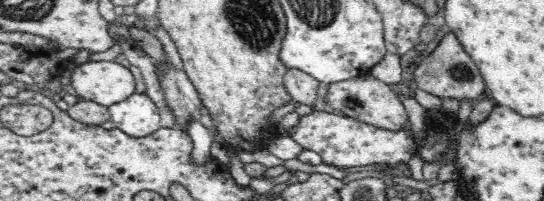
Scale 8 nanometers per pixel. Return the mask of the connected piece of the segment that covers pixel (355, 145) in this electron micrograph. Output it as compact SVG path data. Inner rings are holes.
M313 110L300 115L298 123L288 130L289 136L303 149L317 152L324 163L338 166L370 166L385 163L384 170L391 171L400 162L408 162L416 144L410 130L387 131L359 120Z

